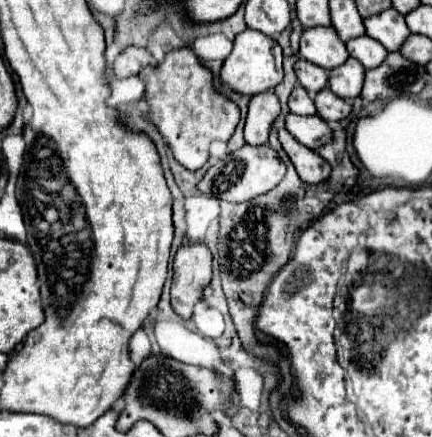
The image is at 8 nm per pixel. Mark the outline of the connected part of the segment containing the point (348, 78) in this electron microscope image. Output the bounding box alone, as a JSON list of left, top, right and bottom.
[329,58,365,100]

